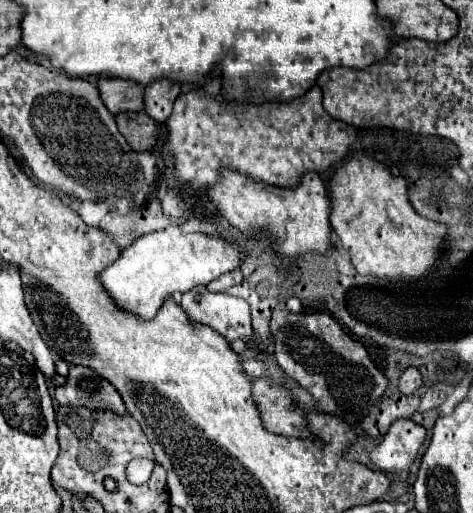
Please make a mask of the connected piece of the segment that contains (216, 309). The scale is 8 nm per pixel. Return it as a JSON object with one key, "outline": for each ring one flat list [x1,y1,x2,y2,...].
{"outline":[[200,286,182,294,180,304,192,322,210,326,230,344,234,340,242,340,246,346,250,346,254,332,250,324,250,308,242,298,212,294,206,286]]}

